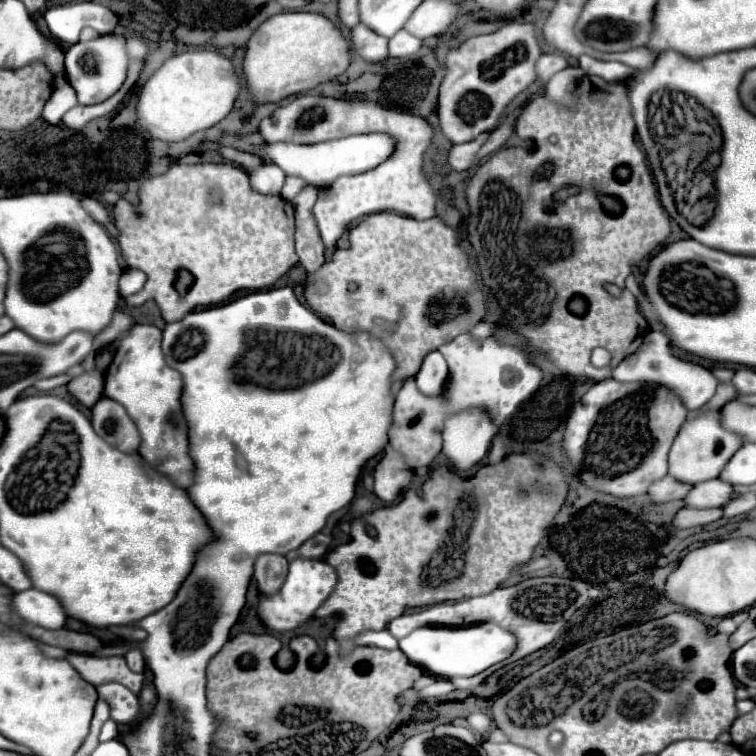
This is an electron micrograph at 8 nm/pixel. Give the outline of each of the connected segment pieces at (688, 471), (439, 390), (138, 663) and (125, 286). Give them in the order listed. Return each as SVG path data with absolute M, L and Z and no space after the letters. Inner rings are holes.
M710 410L710 412L698 414L692 420L686 420L682 424L682 428L678 430L678 436L674 438L674 444L670 448L670 474L676 480L686 478L682 482L688 482L688 484L698 484L704 480L718 478L720 472L724 470L724 466L728 464L728 460L738 452L738 448L742 444L744 444L744 440L738 434L734 434L722 426L720 410ZM698 474L710 474L710 476L698 476Z
M438 350L430 352L424 358L422 368L414 378L416 378L416 386L422 394L436 396L436 398L442 396L444 384L446 384L446 378L448 378L448 366L446 366L444 356Z
M130 650L126 654L126 662L132 672L144 672L144 658L142 658L140 650Z
M128 268L128 270L124 270L124 274L122 274L122 278L120 278L120 290L122 290L124 298L140 292L144 284L146 284L146 274L140 272L140 270Z

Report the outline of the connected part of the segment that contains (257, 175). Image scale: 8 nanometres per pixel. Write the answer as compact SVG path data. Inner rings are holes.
M262 164L254 170L250 170L248 176L250 176L250 184L260 194L278 195L281 192L286 175L274 164Z

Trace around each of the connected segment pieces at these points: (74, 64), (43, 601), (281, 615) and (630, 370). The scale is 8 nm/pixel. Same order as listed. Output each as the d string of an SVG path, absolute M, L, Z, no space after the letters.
M110 34L110 36L100 36L96 40L78 42L66 50L64 66L66 66L66 78L70 86L76 90L78 102L82 106L104 102L110 96L114 96L126 80L128 56L124 52L124 38Z
M30 588L14 596L14 612L26 622L42 628L62 628L66 622L66 610L56 596Z
M320 558L292 560L282 588L276 594L260 594L258 614L264 622L264 626L274 632L290 632L290 630L296 630L298 626L306 624L314 616L318 606L322 606L322 602L334 592L336 582L338 582L338 574L326 560L320 560Z
M662 332L646 334L642 346L612 370L612 378L618 382L654 382L660 386L670 386L670 390L674 390L690 410L702 408L714 396L718 386L718 380L710 370L674 356L670 340Z

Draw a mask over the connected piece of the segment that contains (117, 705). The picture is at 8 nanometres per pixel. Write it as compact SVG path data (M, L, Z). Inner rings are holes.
M102 684L98 686L98 694L102 700L106 700L110 704L110 716L114 722L130 726L138 720L138 712L140 712L140 704L138 704L138 696L132 694L126 686L122 684Z

